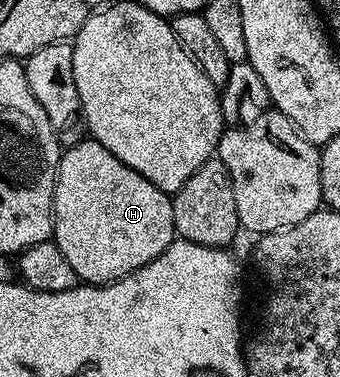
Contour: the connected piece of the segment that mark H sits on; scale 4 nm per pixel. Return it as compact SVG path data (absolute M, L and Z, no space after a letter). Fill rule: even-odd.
M82 139L79 144L70 145L62 152L61 162L57 165L57 182L53 188L52 240L56 241L59 251L63 251L63 255L67 255L67 263L71 263L78 282L90 285L110 285L111 282L123 279L139 267L151 263L151 259L163 255L163 251L174 239L175 219L173 218L173 198L170 194L163 192L159 187L155 187L155 183L143 179L143 175L139 175L139 171L131 171L131 167L127 167L127 163L115 159L115 155L111 155L111 151L107 151L107 147L103 147L98 141Z

